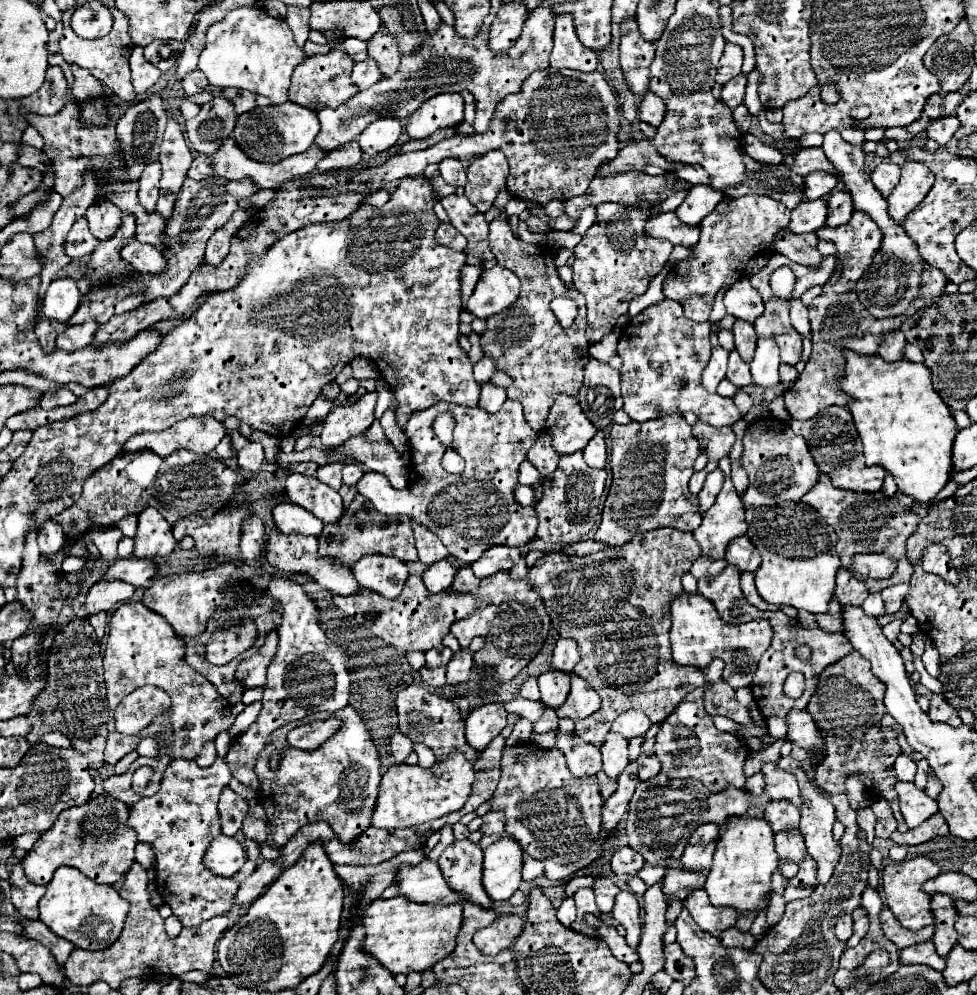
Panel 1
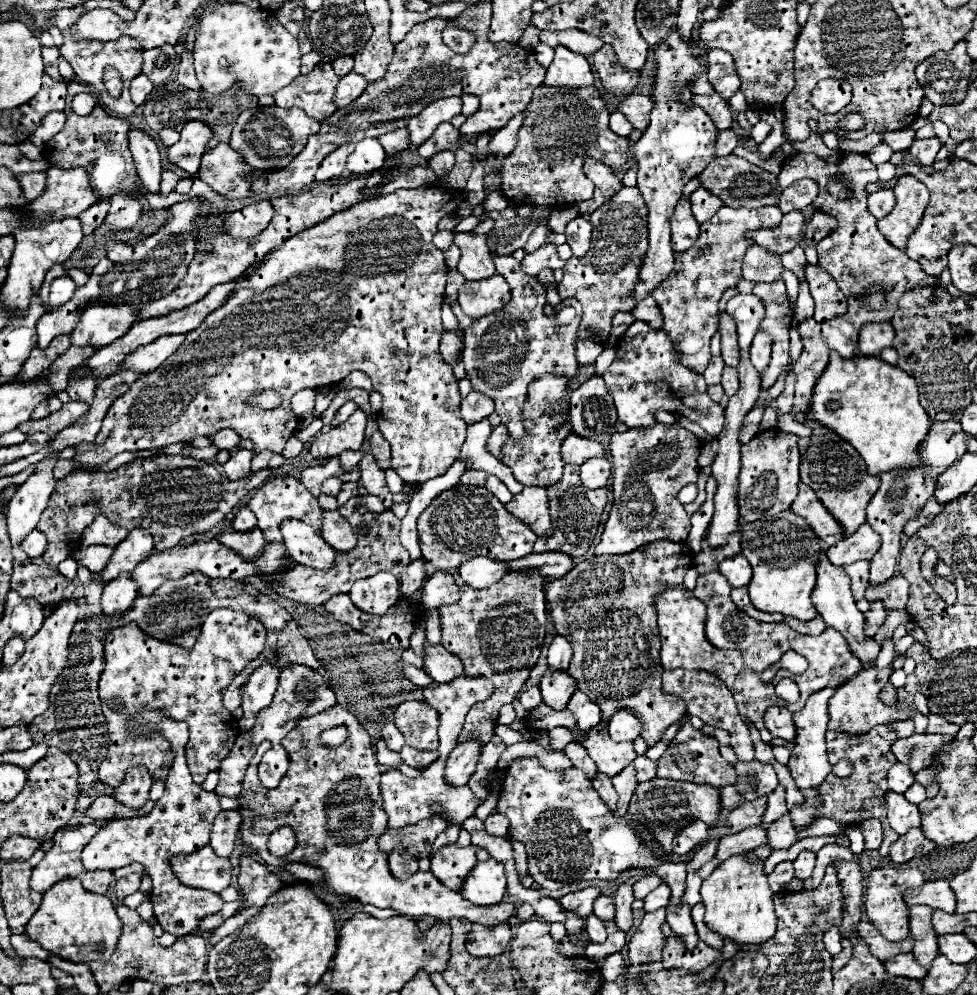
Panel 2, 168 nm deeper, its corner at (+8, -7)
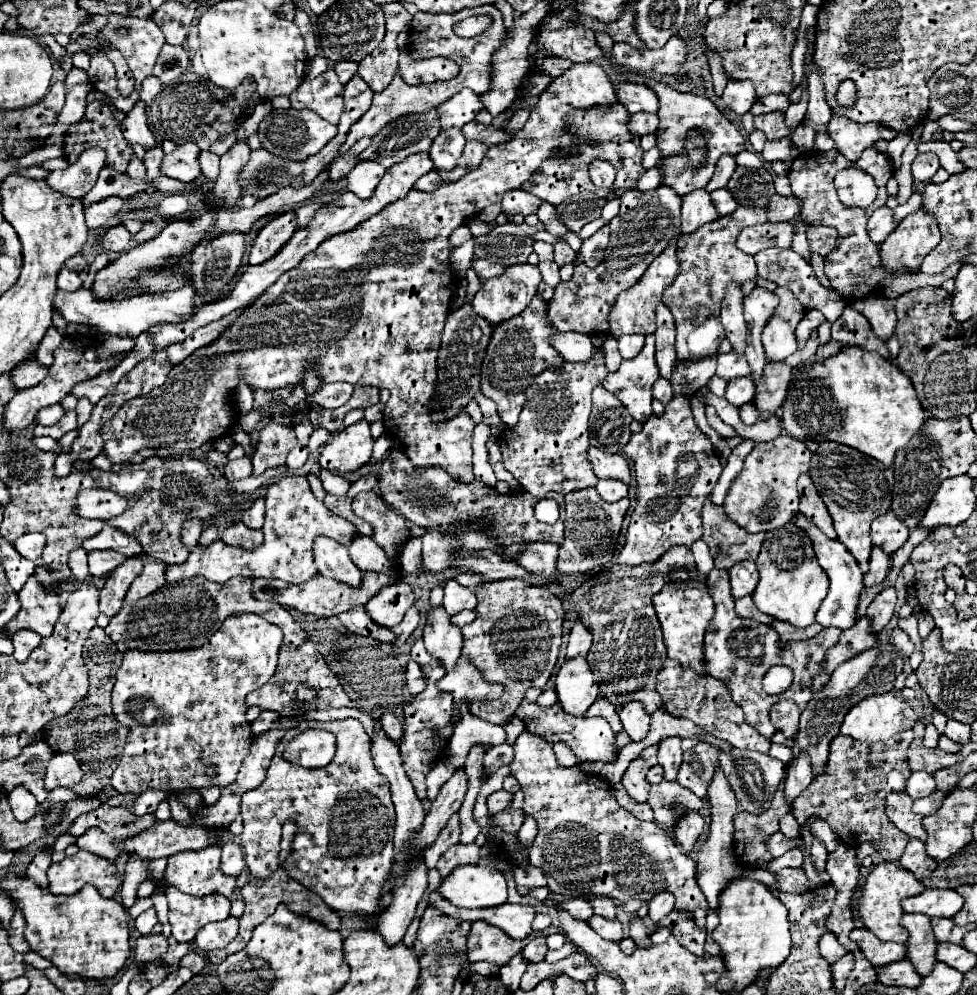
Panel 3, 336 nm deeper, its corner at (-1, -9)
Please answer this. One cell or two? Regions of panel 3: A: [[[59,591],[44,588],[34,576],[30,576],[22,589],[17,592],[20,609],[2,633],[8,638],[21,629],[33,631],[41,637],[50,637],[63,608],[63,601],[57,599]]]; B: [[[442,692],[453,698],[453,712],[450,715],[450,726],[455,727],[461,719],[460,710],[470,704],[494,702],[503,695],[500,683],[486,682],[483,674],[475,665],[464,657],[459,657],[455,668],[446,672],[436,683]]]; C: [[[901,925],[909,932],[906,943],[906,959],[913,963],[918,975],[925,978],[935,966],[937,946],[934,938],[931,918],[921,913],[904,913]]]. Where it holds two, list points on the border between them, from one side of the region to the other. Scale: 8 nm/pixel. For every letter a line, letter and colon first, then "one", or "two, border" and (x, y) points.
A: one
B: one
C: one

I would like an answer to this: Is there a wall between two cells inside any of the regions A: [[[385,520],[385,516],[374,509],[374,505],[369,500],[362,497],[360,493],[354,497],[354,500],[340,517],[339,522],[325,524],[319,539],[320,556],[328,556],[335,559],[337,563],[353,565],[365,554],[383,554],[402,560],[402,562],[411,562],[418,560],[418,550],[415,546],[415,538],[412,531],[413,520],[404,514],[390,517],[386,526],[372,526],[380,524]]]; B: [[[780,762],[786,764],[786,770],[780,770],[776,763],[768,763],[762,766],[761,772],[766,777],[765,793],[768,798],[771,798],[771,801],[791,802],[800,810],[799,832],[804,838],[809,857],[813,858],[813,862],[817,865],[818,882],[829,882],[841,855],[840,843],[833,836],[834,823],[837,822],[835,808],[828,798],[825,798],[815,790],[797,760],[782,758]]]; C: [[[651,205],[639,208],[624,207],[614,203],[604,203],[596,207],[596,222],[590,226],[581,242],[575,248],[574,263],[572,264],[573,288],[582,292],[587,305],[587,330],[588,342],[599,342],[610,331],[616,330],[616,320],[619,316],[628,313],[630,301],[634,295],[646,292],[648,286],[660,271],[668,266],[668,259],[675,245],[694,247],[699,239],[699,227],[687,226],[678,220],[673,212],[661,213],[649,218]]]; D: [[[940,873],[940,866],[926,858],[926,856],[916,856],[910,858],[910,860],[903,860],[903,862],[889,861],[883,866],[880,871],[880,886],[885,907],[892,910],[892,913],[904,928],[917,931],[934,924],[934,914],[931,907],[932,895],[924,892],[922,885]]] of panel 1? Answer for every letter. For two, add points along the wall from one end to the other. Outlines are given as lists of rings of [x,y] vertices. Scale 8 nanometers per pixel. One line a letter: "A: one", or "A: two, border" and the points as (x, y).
A: one
B: two, border (786, 771), (790, 771), (798, 782), (799, 791), (802, 796), (802, 807), (800, 810)
C: two, border (649, 218), (644, 223), (644, 234), (649, 237), (668, 240), (674, 245)
D: one

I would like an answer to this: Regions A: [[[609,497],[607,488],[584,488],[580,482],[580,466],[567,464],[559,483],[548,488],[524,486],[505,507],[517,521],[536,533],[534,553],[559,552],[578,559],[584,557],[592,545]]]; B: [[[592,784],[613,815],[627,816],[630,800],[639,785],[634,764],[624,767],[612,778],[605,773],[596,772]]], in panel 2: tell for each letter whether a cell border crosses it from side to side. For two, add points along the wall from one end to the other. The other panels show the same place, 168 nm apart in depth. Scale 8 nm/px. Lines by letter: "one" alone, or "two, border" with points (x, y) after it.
A: two, border (547, 488), (546, 493), (552, 534), (549, 536), (537, 536)
B: two, border (612, 778), (611, 781), (617, 793), (617, 803), (613, 812)

